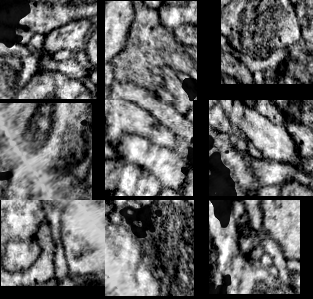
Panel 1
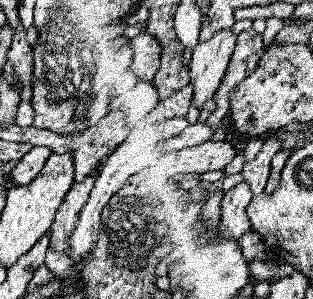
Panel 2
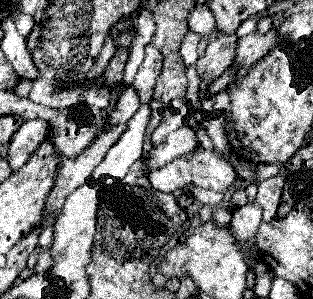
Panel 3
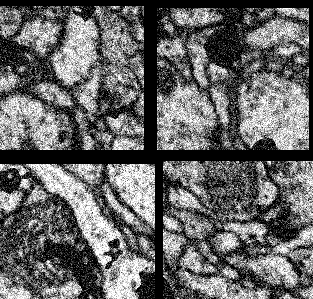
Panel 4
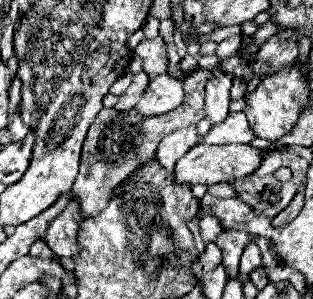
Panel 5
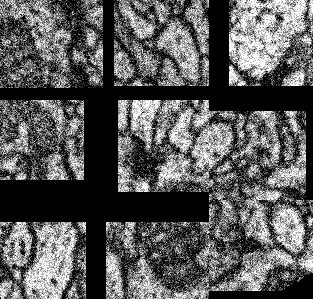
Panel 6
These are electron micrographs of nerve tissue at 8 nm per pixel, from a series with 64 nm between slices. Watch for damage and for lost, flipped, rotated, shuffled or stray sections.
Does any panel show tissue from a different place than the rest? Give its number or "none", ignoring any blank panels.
none

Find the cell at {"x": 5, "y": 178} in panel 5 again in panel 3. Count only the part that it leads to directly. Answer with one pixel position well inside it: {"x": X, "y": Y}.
{"x": 31, "y": 134}

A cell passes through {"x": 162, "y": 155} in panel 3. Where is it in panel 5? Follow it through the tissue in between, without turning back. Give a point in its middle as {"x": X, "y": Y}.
{"x": 237, "y": 129}

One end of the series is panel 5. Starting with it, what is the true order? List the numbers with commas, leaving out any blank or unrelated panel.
5, 6, 2, 3, 4, 1

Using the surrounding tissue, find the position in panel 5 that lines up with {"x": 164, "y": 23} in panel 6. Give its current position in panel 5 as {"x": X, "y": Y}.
{"x": 208, "y": 52}

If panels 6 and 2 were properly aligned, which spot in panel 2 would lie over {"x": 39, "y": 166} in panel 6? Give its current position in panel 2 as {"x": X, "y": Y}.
{"x": 59, "y": 149}

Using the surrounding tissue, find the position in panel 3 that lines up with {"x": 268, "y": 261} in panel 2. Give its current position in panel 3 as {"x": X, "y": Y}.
{"x": 265, "y": 272}

